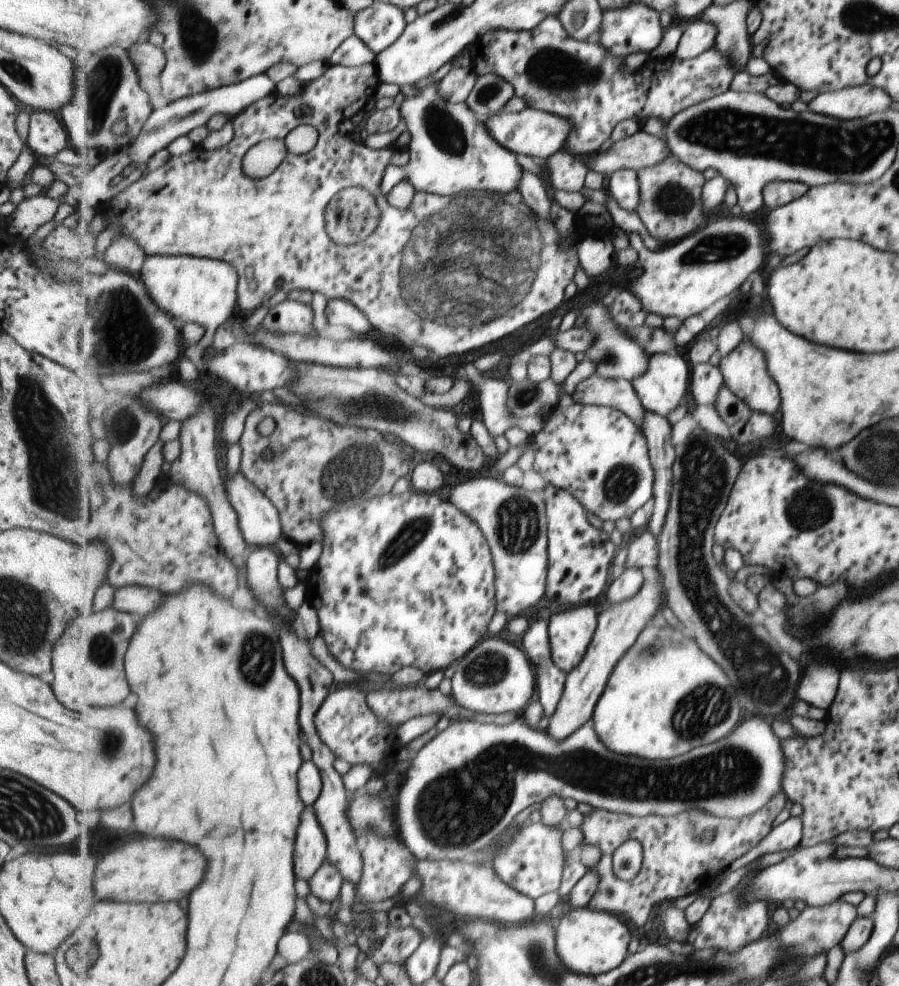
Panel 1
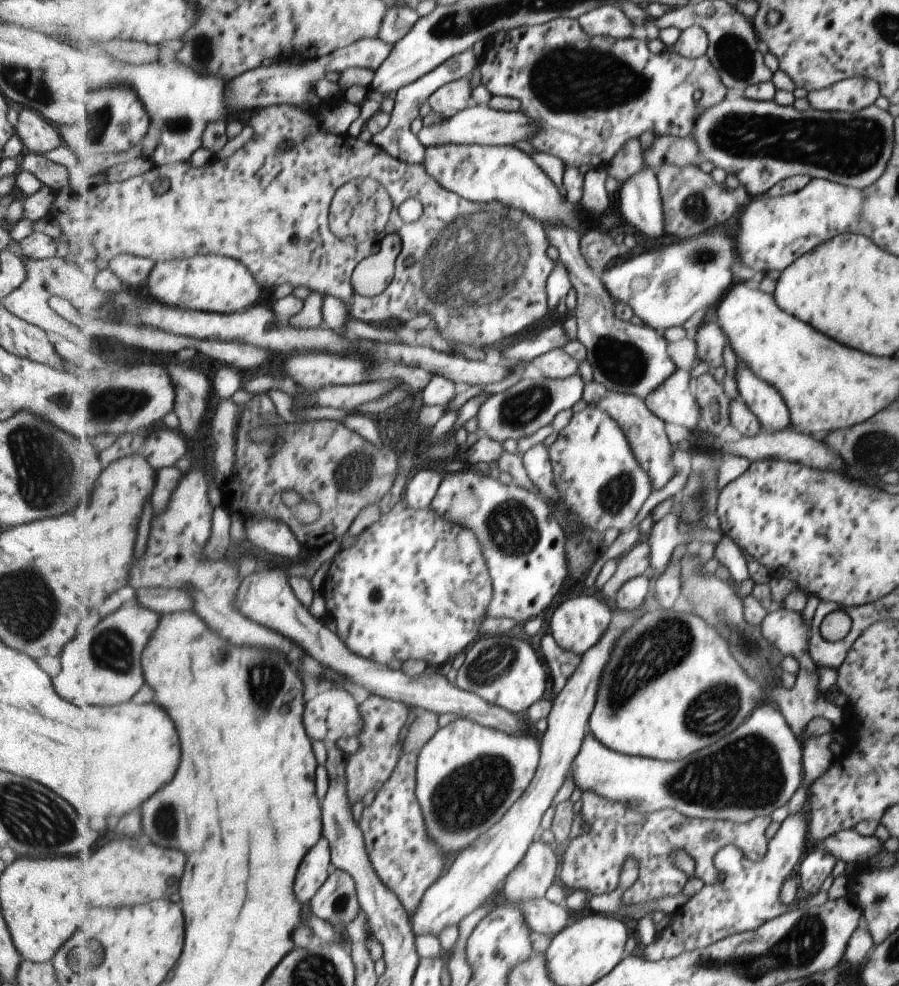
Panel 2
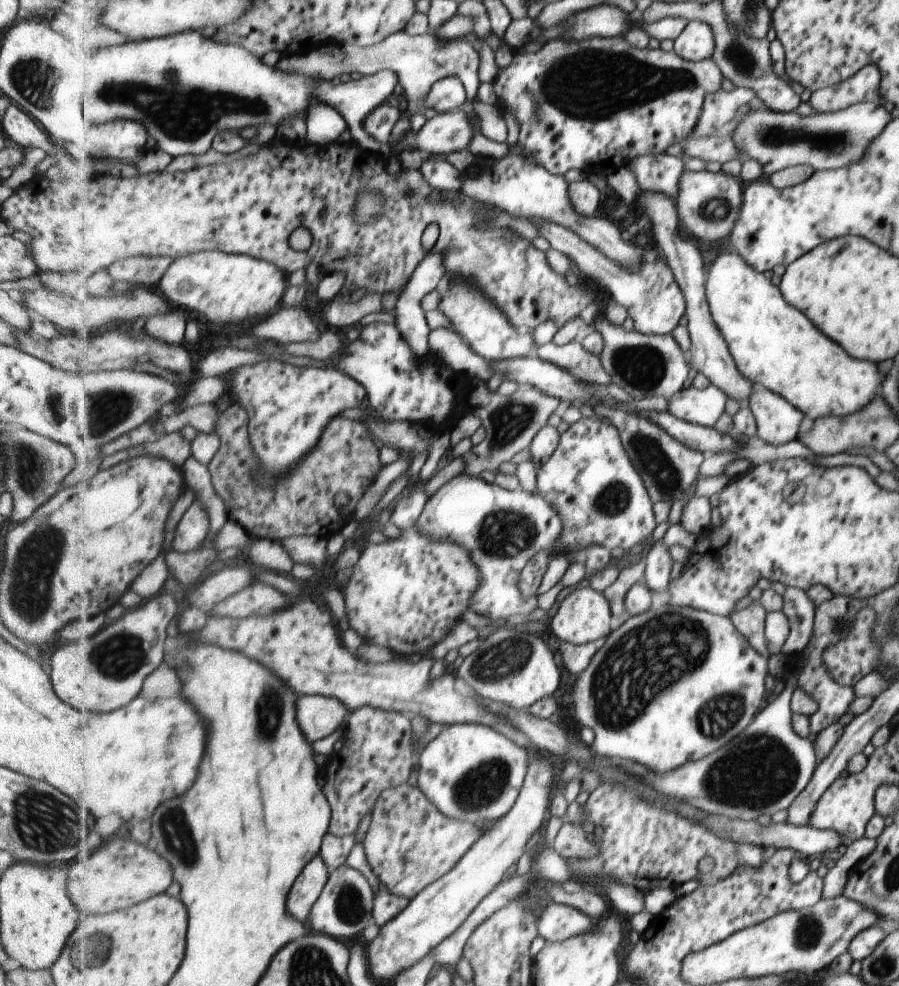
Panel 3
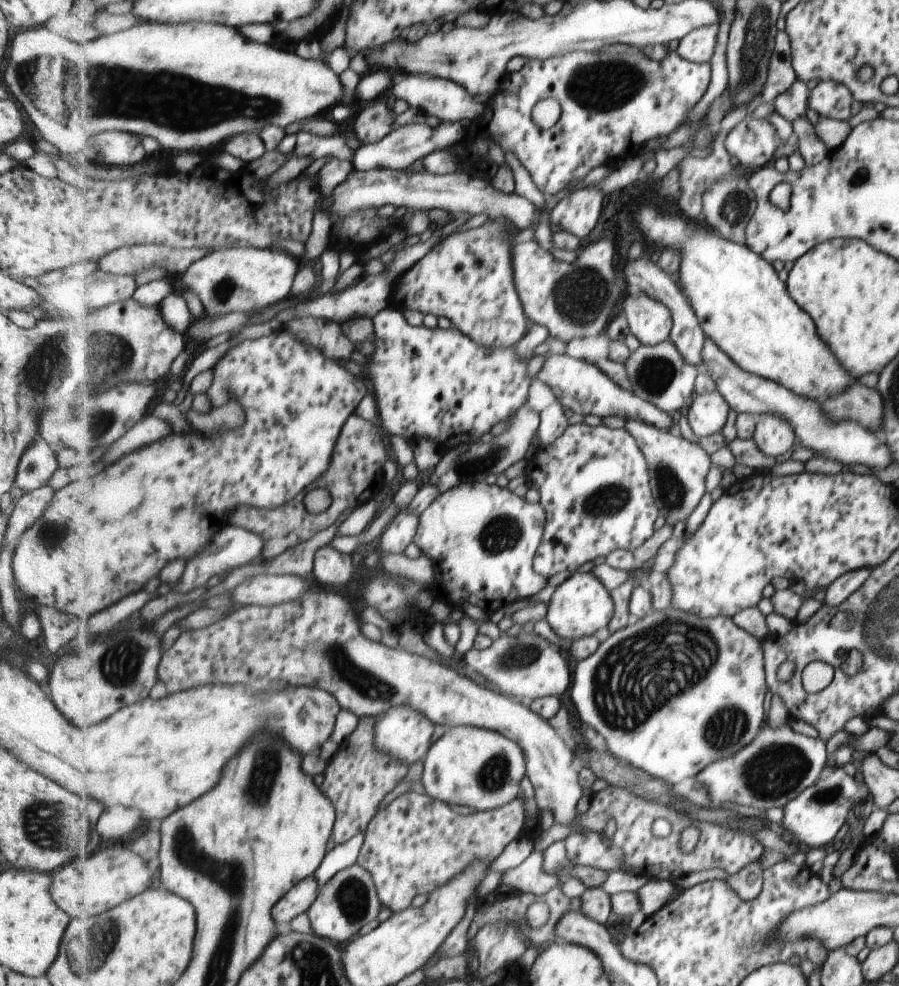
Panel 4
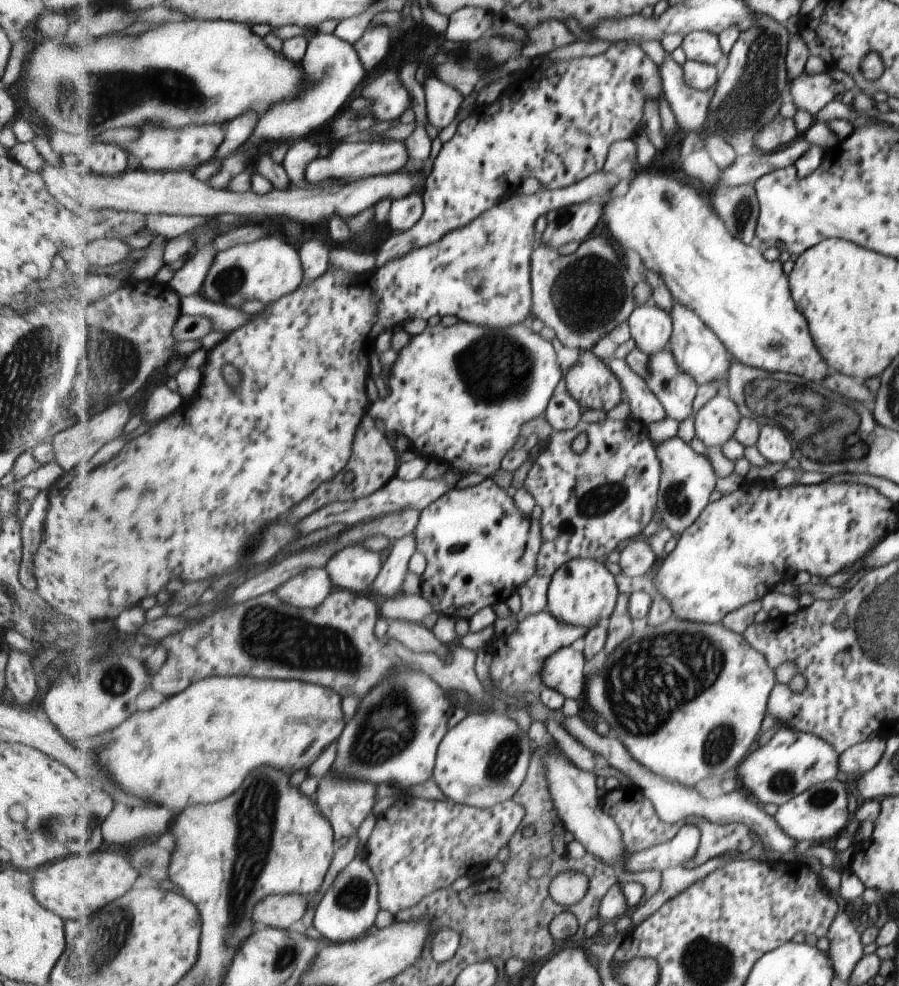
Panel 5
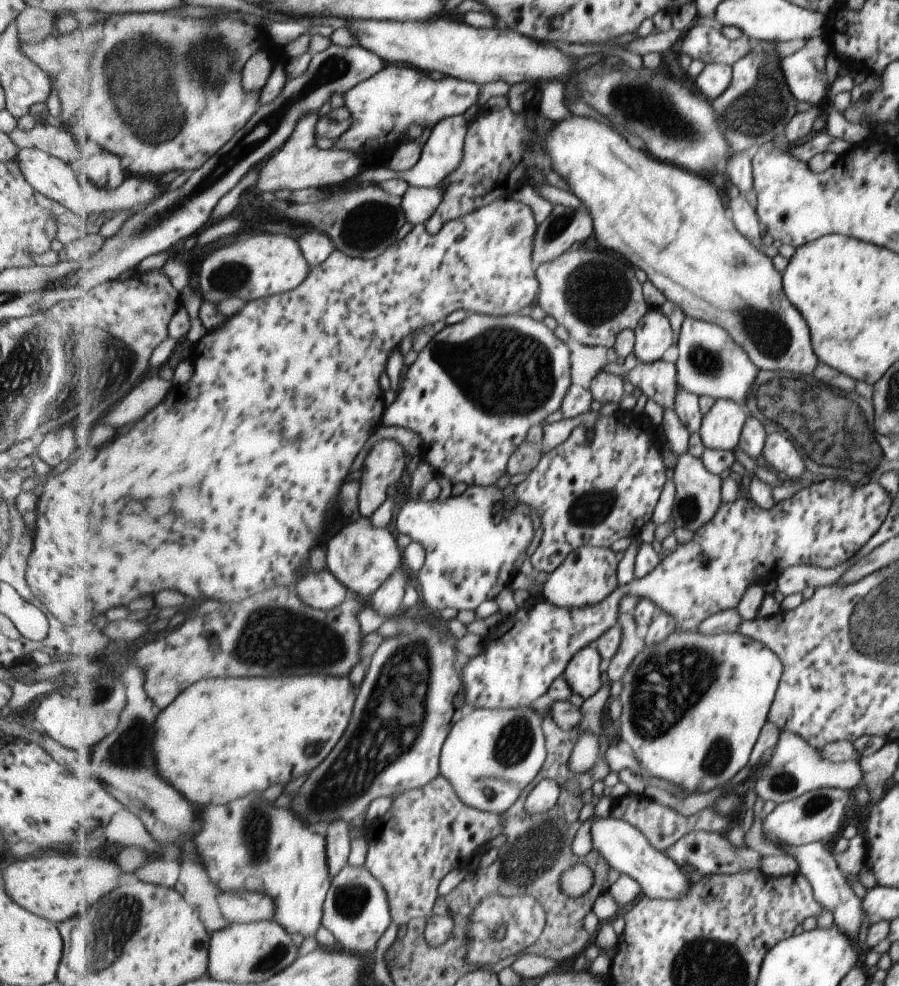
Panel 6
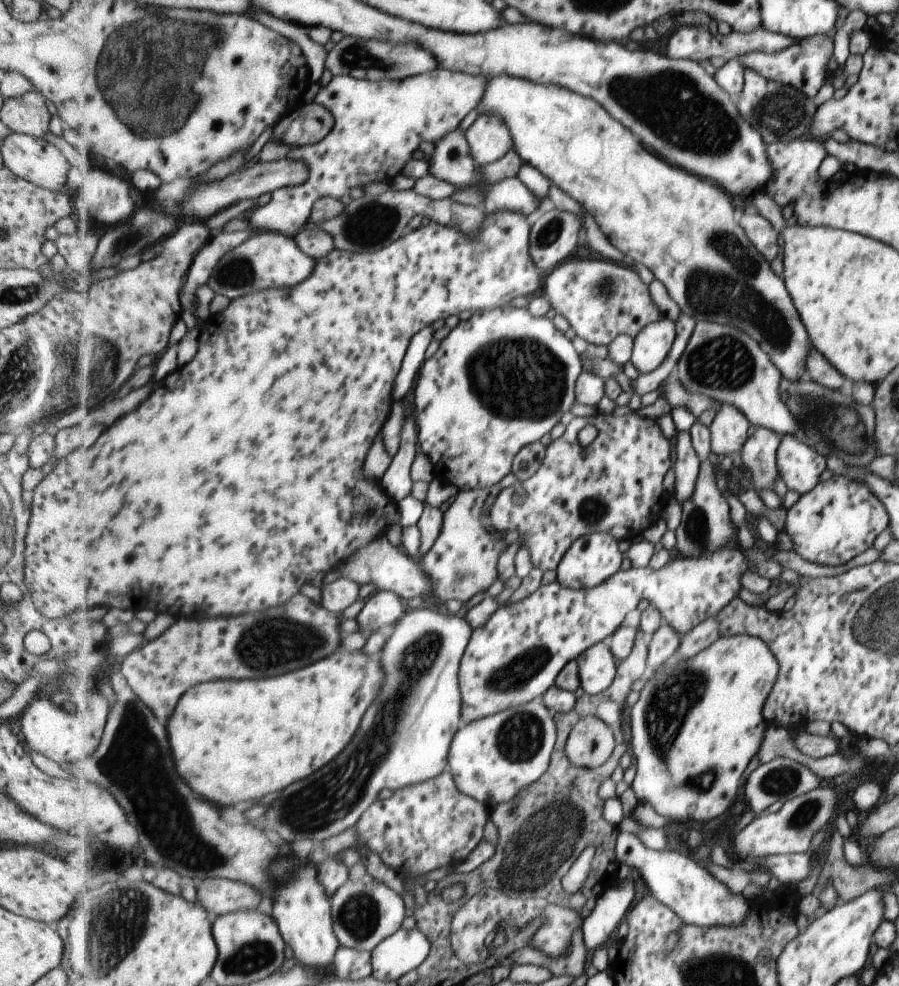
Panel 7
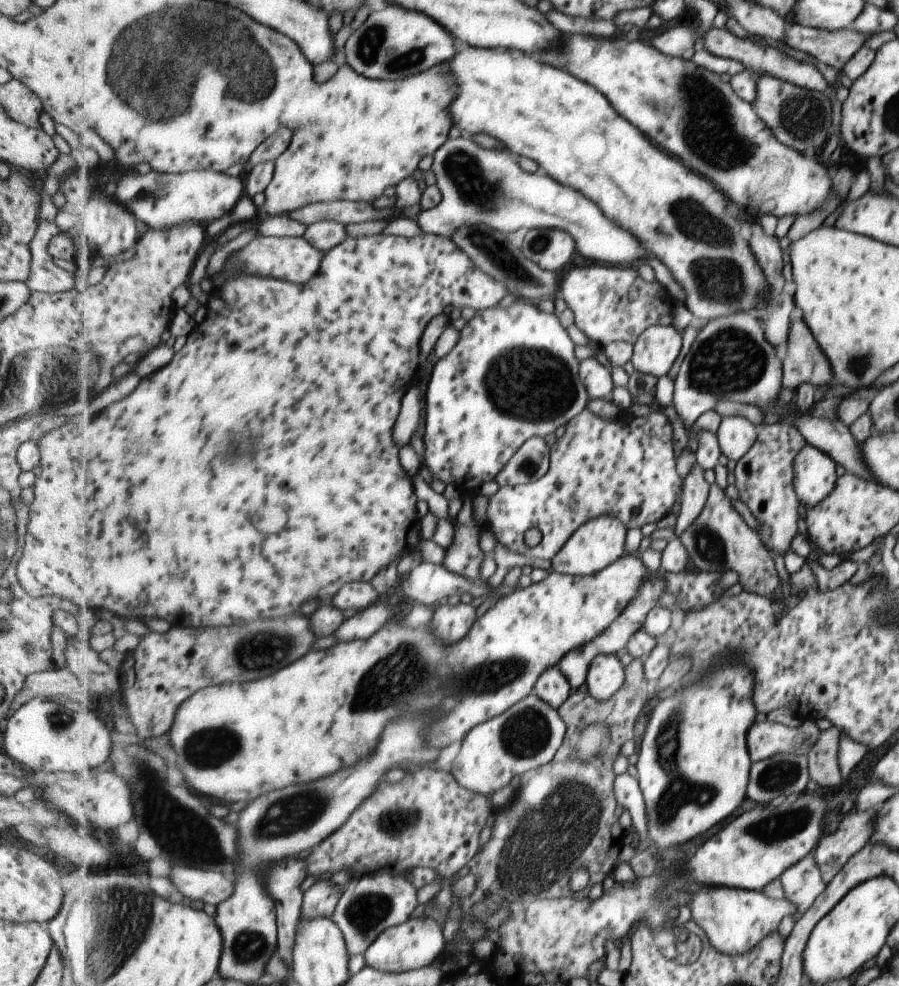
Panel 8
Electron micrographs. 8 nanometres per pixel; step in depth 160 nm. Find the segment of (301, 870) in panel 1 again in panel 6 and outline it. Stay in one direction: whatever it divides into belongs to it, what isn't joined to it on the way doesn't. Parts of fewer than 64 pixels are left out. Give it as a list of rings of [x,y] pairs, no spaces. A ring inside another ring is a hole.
[[[219,892],[217,901],[224,918],[231,923],[274,920],[275,902],[259,892]]]

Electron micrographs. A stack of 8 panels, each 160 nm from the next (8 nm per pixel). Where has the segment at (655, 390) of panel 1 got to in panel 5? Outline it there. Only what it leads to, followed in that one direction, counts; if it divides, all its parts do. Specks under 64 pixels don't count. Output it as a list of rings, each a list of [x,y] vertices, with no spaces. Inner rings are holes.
[[[724,392],[717,394],[696,413],[696,438],[707,448],[721,448],[734,438],[742,418],[731,398]]]

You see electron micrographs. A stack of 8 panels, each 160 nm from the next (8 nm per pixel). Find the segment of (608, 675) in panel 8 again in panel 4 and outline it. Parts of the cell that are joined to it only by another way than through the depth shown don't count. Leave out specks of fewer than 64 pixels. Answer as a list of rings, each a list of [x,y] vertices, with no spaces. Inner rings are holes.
[[[530,629],[523,630],[517,637],[503,633],[486,649],[471,648],[462,656],[462,662],[468,669],[469,674],[478,673],[483,679],[486,679],[487,686],[527,705],[538,698],[561,696],[572,688],[573,674],[571,674],[571,666],[569,666],[567,658],[559,652],[556,645],[549,643],[545,638]]]

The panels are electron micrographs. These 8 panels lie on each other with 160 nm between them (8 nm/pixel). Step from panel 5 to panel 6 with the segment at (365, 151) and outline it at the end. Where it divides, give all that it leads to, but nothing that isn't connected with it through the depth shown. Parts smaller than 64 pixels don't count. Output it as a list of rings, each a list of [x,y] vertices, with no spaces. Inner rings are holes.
[[[307,112],[301,120],[299,126],[295,126],[295,134],[289,138],[282,150],[271,156],[259,170],[259,196],[263,192],[270,192],[274,195],[279,190],[284,190],[285,194],[295,192],[299,188],[323,188],[325,186],[342,185],[345,180],[351,180],[365,171],[363,160],[351,152],[351,150],[317,150],[315,146],[315,128],[319,122],[318,112]]]

